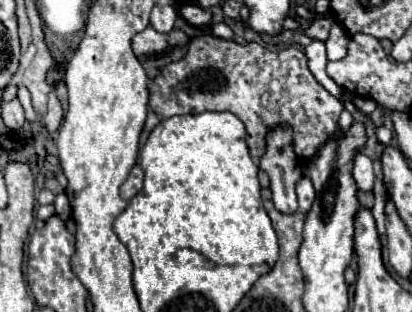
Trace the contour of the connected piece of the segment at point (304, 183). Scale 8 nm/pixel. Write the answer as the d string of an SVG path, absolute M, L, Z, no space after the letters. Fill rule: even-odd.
M302 176L296 184L296 194L298 194L298 204L300 204L300 212L308 212L312 202L314 202L314 188L312 188L312 182L308 176Z

